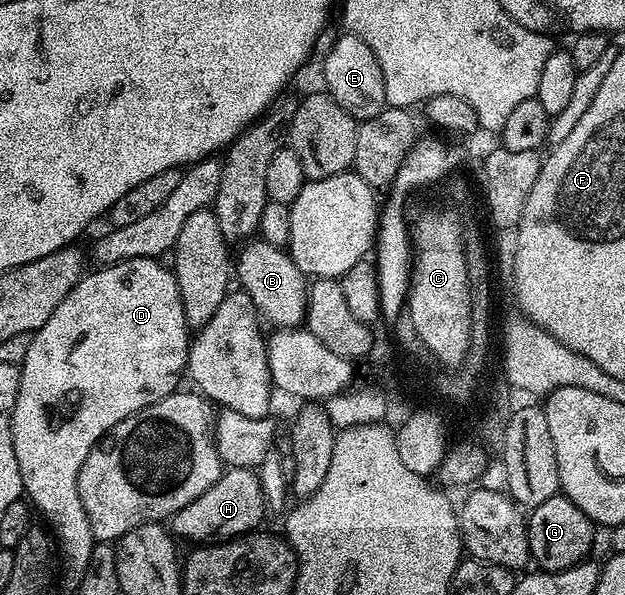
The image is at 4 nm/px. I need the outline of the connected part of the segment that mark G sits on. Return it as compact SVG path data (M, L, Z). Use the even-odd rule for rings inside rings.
M563 494L547 498L547 502L539 502L528 513L529 554L532 563L542 572L558 572L574 568L590 555L593 548L593 521Z

